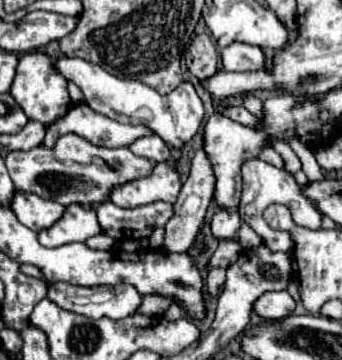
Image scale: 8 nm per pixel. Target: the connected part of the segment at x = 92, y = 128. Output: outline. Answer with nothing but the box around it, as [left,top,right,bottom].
[43,102,151,148]

